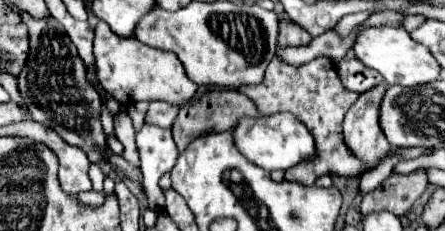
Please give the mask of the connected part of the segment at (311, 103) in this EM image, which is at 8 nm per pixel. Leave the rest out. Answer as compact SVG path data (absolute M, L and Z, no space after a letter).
M316 57L314 61L304 63L304 65L286 65L278 59L272 59L272 63L266 69L266 77L260 85L248 85L248 87L236 89L236 91L250 97L250 101L254 101L256 109L262 115L273 115L278 112L292 113L312 133L316 154L307 162L288 169L284 175L288 181L312 185L320 175L352 177L356 173L360 175L366 169L348 151L348 147L342 141L342 119L344 119L346 111L350 109L350 105L358 99L358 93L344 89L342 81L338 77L336 65L328 57Z

